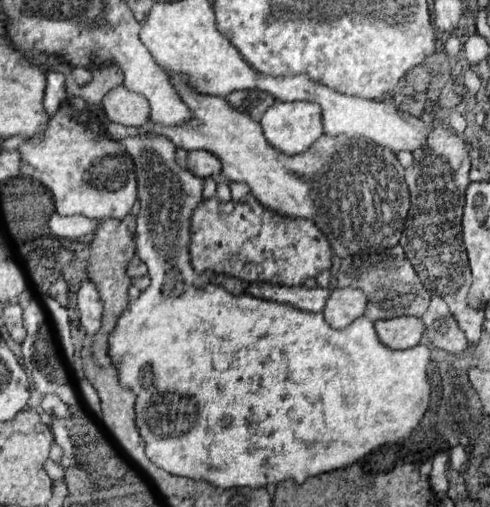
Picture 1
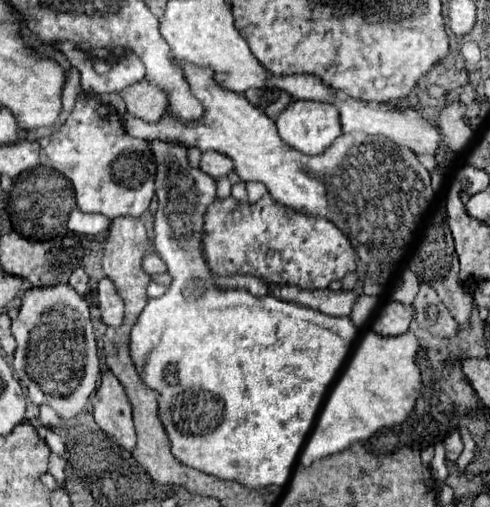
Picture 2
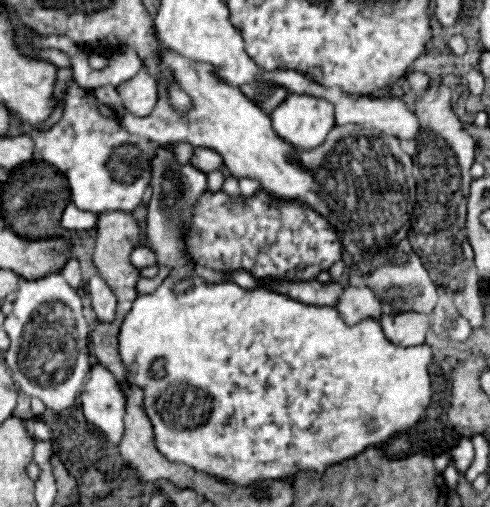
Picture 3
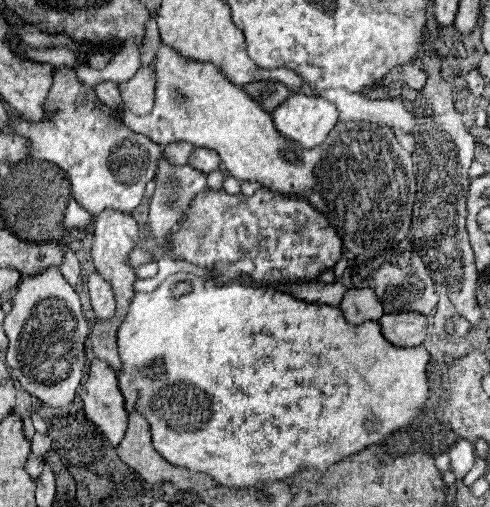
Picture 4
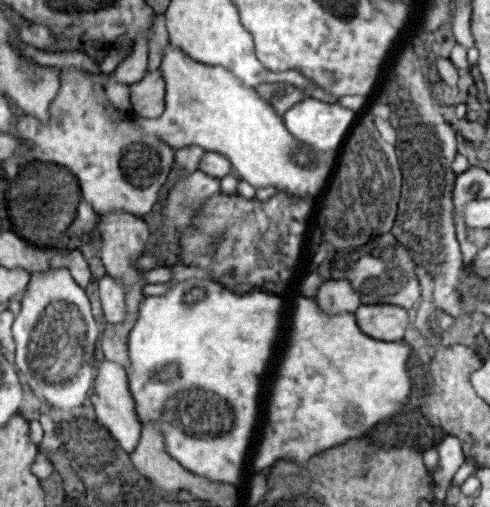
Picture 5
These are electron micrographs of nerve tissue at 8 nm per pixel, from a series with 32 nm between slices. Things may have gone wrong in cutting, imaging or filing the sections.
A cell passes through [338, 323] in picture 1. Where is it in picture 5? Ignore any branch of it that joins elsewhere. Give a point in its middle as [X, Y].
[336, 297]

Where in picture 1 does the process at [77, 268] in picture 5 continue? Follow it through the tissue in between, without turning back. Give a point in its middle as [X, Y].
[60, 290]

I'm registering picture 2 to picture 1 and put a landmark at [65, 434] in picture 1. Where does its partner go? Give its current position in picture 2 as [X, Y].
[63, 449]

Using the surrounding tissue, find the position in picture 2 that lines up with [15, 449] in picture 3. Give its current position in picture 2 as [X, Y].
[27, 456]

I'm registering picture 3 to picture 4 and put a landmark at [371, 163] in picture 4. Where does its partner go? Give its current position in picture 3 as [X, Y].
[371, 163]

